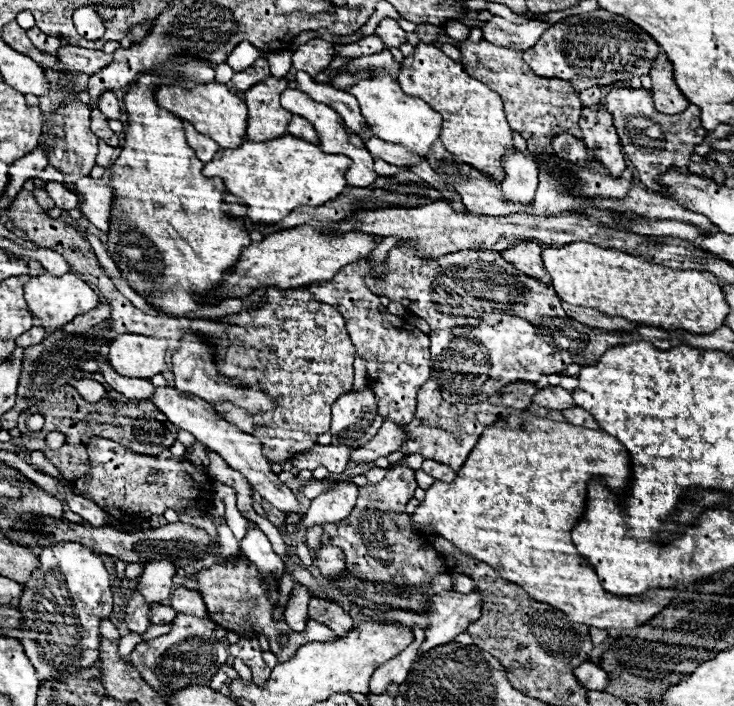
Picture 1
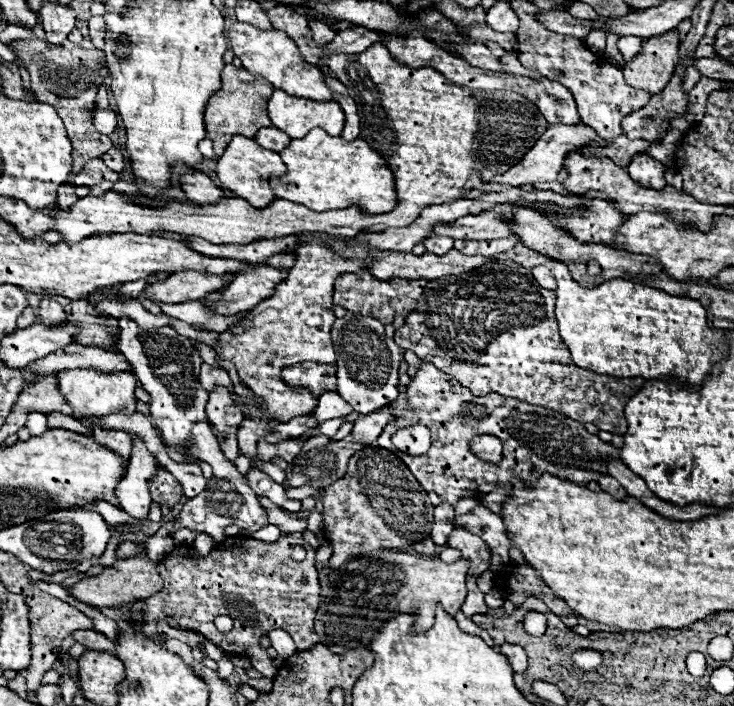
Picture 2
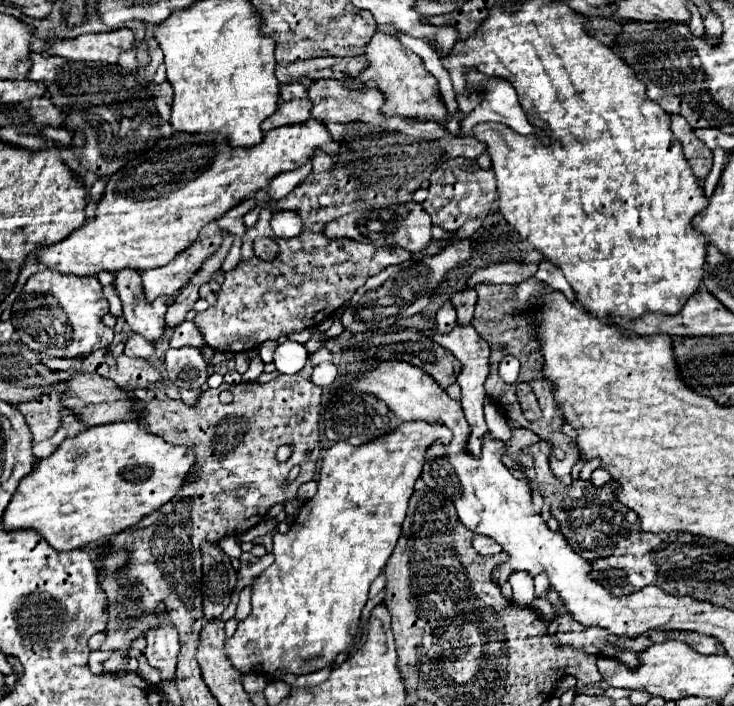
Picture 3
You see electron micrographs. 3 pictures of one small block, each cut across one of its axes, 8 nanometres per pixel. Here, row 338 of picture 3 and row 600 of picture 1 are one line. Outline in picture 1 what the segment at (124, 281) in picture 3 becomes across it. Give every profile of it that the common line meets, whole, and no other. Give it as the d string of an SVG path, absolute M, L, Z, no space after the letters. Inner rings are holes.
M148 560L140 576L138 590L150 606L156 606L160 600L170 598L172 578L176 576L176 564L170 560Z

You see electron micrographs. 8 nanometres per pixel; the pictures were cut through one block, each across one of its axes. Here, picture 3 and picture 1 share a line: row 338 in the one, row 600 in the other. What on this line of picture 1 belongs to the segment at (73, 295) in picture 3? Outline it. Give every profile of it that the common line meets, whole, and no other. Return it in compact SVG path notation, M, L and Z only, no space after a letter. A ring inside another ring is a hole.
M78 542L46 546L40 554L40 570L32 574L20 598L20 610L24 626L18 632L18 640L36 668L38 680L86 670L98 660L100 620L112 614L110 574L100 556Z

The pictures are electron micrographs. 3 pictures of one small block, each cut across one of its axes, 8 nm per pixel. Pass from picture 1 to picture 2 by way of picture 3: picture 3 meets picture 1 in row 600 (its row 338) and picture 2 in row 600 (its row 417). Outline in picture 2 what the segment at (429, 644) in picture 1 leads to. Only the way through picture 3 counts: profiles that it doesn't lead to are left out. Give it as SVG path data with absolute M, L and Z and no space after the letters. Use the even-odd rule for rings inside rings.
M470 582L468 596L466 596L466 602L462 604L461 611L468 618L475 614L486 614L488 612L488 606L486 606L484 597L485 594L476 588L476 584Z

